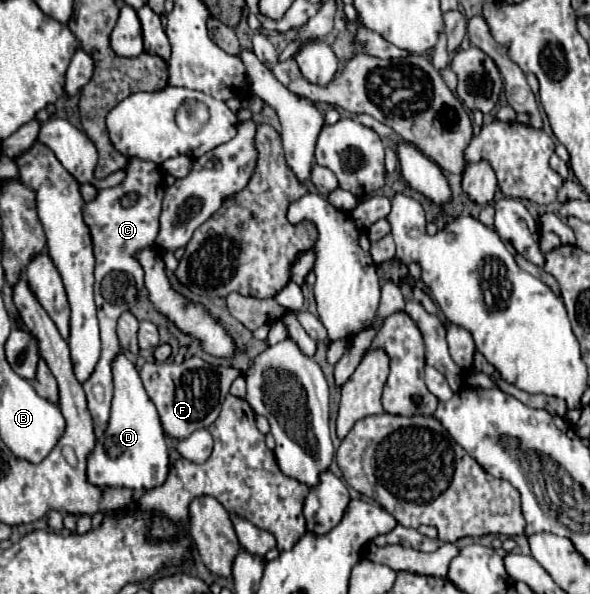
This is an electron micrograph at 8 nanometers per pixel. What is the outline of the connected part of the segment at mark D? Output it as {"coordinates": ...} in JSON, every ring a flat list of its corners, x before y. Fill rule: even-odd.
{"coordinates":[[119,351,111,363,113,369,113,405,105,435,87,457,87,481,95,487,125,487,135,493,159,487,169,473,167,437,157,419,149,395,143,389,137,367]]}

